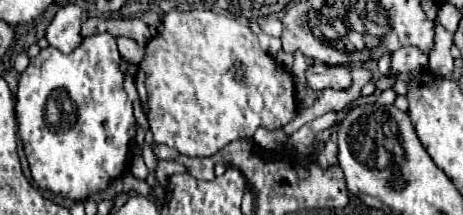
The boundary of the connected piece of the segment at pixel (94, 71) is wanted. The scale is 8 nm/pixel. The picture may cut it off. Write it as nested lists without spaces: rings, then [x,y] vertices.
[[[111,33],[85,37],[83,43],[69,55],[55,47],[45,47],[29,61],[29,67],[19,77],[17,89],[17,127],[23,149],[31,167],[31,175],[41,189],[49,189],[67,199],[85,199],[89,193],[99,193],[109,183],[127,171],[131,159],[131,143],[137,135],[133,103],[123,89],[123,73],[119,69],[121,55]]]

